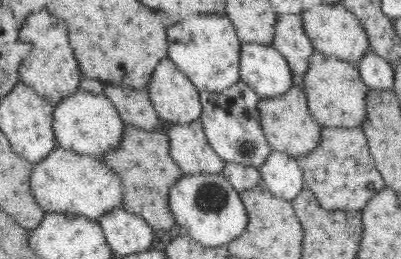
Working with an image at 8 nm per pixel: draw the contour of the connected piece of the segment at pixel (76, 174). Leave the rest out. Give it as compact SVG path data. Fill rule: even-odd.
M56 146L46 158L32 163L29 178L34 200L45 212L72 213L98 221L102 214L122 207L121 178L100 158Z

